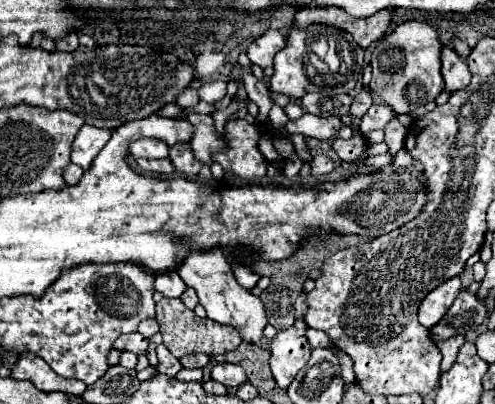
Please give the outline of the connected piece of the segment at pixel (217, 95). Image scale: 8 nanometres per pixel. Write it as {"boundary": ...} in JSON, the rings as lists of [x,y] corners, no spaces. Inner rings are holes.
{"boundary":[[[222,80],[207,82],[201,85],[197,91],[201,99],[207,101],[210,104],[215,104],[226,95],[227,82]]]}

